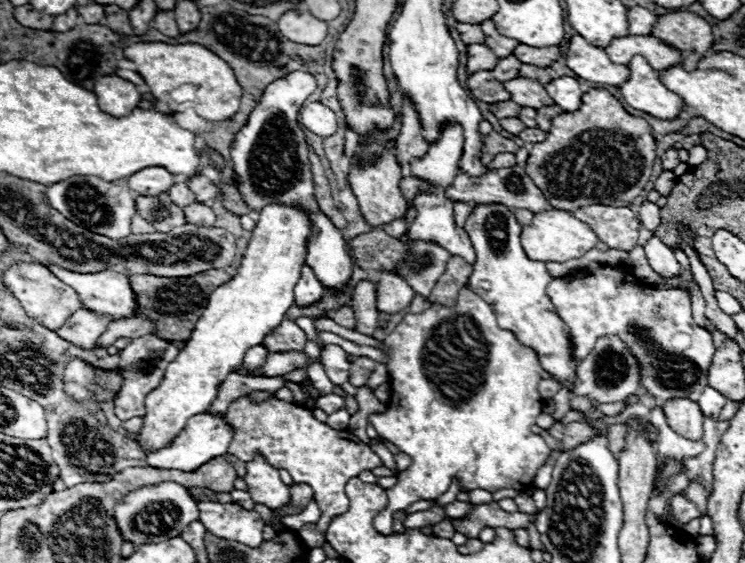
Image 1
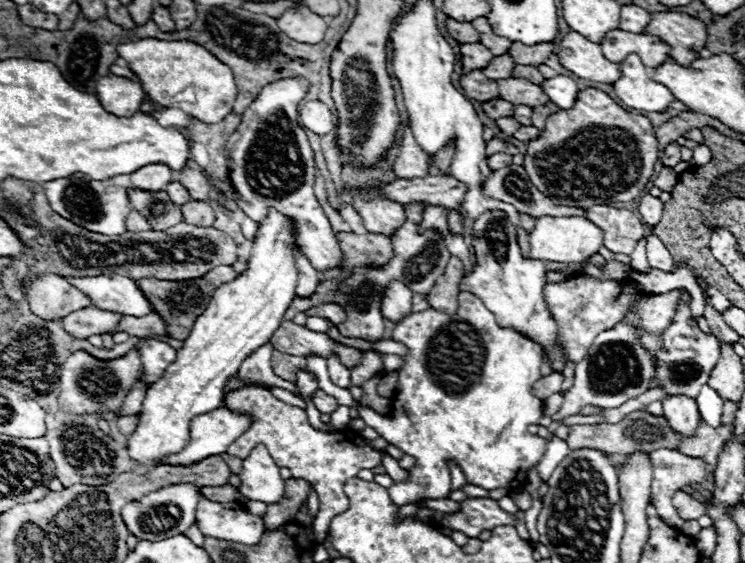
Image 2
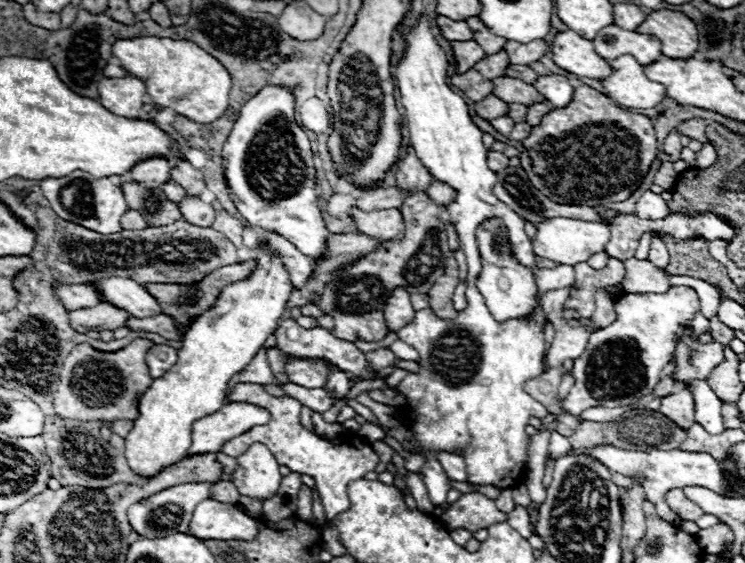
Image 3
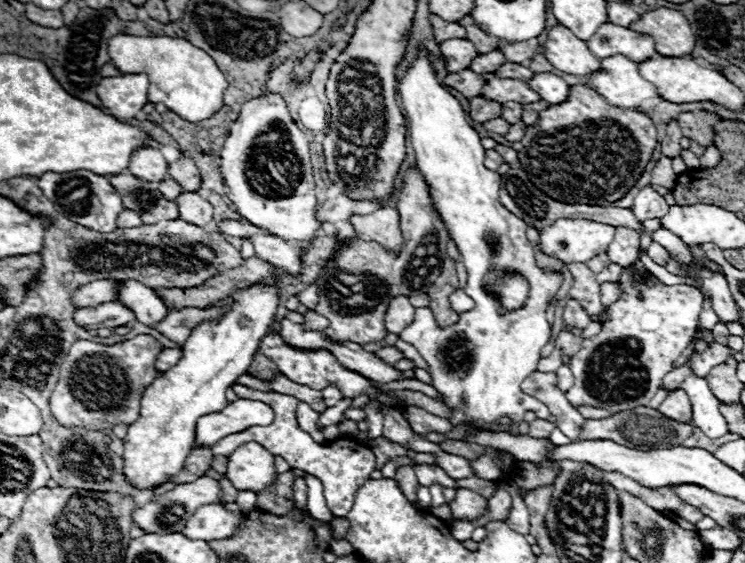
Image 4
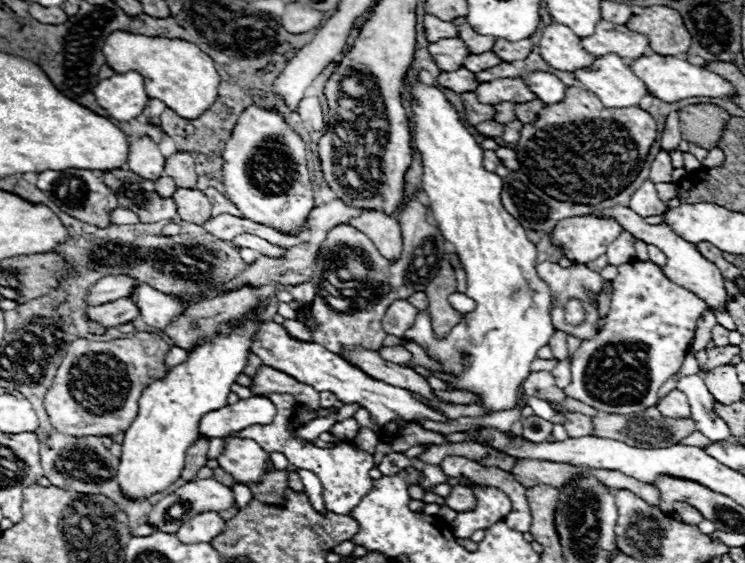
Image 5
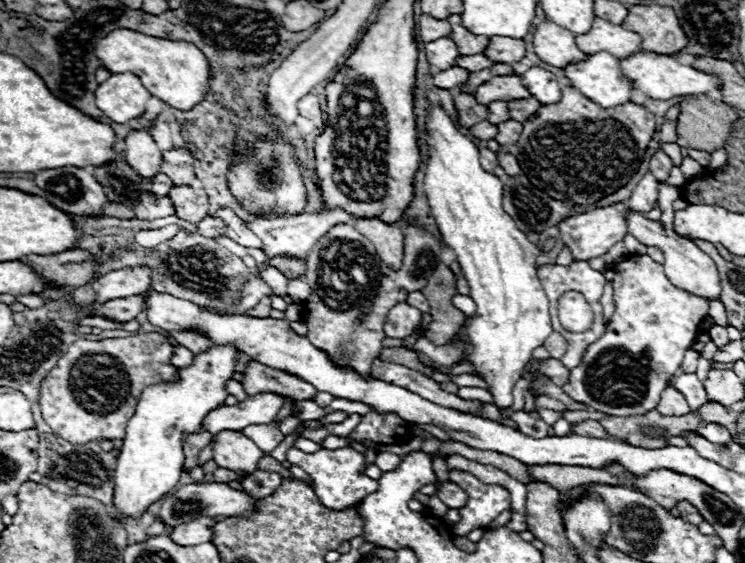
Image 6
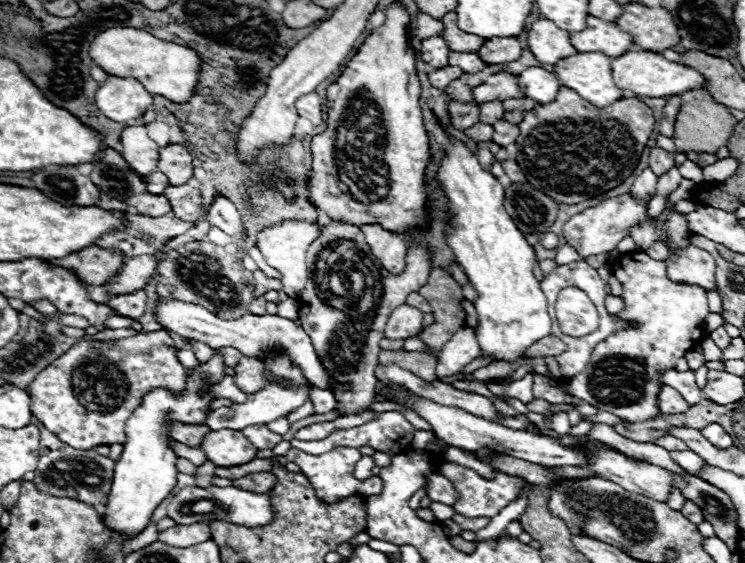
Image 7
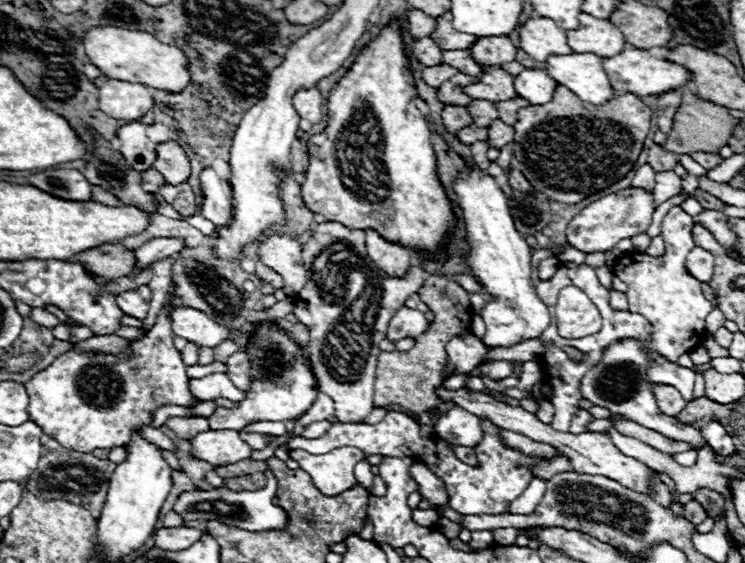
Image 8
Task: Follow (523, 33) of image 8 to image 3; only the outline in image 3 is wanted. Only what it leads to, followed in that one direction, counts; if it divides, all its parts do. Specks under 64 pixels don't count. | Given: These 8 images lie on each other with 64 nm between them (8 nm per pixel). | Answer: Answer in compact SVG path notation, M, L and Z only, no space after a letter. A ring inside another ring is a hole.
M572 30L558 32L554 36L550 58L558 68L580 78L606 78L612 72L610 64L594 52L592 42Z

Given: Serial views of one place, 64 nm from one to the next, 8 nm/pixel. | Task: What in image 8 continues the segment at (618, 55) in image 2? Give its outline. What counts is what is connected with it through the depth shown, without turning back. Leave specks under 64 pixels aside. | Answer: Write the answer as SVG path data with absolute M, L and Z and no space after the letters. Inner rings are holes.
M586 12L578 16L578 30L568 30L566 38L572 52L578 54L596 54L596 56L614 56L624 46L626 40L618 28L614 28L608 20L594 18Z

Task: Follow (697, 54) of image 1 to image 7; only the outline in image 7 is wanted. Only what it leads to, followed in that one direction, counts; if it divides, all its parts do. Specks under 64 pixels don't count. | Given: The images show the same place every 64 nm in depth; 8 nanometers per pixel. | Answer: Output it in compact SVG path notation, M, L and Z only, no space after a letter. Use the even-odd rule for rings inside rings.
M630 2L622 6L622 16L616 20L618 28L634 36L634 44L642 50L666 50L680 42L678 28L672 14L666 8L642 6Z

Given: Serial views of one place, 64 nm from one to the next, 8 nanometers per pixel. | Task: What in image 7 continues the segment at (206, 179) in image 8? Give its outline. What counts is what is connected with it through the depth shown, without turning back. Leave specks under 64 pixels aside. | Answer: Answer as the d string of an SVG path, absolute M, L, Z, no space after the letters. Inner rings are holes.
M216 196L216 200L206 210L206 220L210 220L210 224L218 226L220 230L224 230L234 238L244 236L244 224L242 224L240 212L226 196Z

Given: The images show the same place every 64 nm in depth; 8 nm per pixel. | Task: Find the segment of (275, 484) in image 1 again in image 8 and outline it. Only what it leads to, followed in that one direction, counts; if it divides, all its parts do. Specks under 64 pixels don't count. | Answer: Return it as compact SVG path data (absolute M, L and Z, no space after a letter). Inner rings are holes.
M208 430L190 440L192 454L212 466L226 466L250 458L252 448L236 430Z

